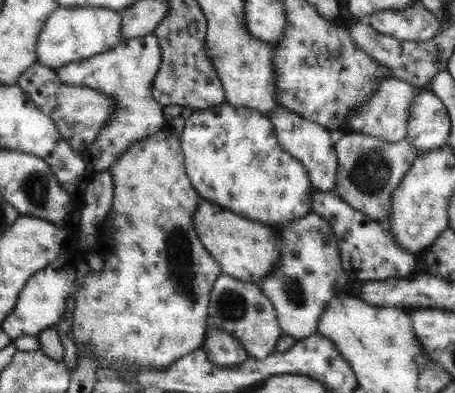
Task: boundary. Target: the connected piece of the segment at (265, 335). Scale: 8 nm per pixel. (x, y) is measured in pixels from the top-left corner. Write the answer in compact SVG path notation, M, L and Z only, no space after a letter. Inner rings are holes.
M220 273L213 284L208 305L208 318L213 326L233 334L242 343L249 356L258 360L275 352L276 342L283 334L276 318L274 305L265 294L262 294L259 286L240 281L224 273Z

